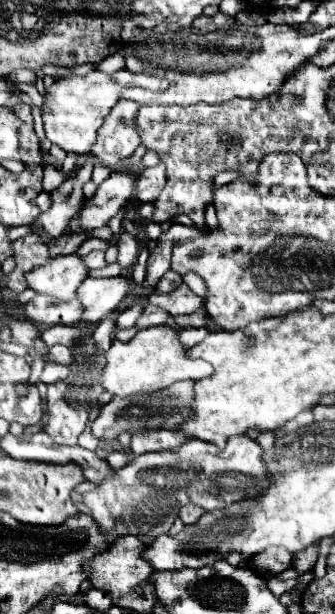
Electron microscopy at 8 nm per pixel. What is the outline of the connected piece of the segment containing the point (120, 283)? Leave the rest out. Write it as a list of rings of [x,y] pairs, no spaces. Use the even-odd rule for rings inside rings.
[[[87,277],[79,289],[77,299],[83,307],[81,323],[101,323],[111,311],[123,303],[129,295],[129,279],[125,277],[109,277],[109,279],[93,279]]]

